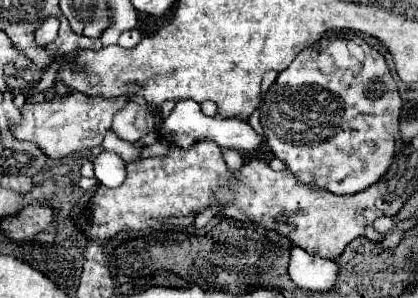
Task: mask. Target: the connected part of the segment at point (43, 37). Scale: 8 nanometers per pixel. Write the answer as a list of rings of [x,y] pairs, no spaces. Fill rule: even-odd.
[[[48,18],[40,26],[40,30],[36,30],[36,42],[44,46],[44,44],[48,44],[48,42],[52,42],[56,38],[56,32],[58,32],[58,20],[56,18]]]

